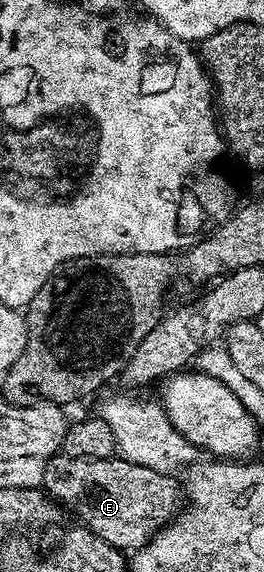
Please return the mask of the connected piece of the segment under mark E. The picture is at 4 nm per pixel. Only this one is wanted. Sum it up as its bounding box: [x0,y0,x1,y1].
[42,453,181,553]

